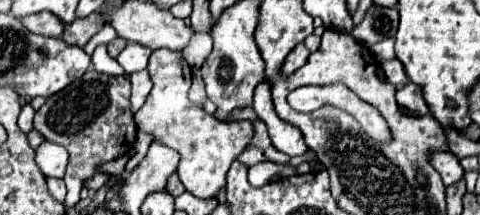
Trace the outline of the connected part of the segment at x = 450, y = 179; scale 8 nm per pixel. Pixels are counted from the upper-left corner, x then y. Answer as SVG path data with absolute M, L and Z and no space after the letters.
M435 153L435 155L431 155L431 163L441 175L443 183L453 185L453 183L461 181L463 167L459 165L459 159L453 153Z

